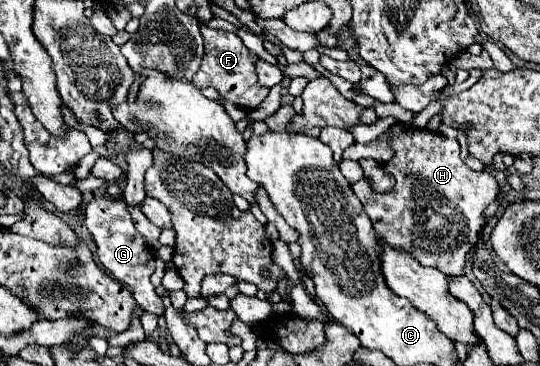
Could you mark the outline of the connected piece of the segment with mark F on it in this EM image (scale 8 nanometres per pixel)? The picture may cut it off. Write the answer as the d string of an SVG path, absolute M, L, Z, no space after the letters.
M199 23L199 29L205 39L205 57L201 61L199 71L193 75L193 85L217 89L221 97L225 97L227 101L231 101L243 111L257 109L257 105L261 105L267 99L269 89L261 87L255 77L255 53L251 53L243 45L237 33L223 31L223 29L209 29L205 23Z

